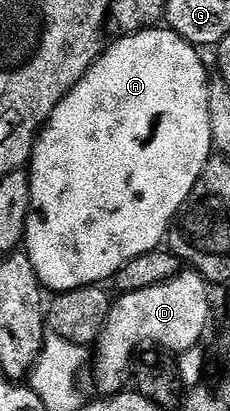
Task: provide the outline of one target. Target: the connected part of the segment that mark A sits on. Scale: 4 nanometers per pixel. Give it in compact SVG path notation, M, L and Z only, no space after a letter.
M153 29L137 35L126 35L117 38L113 43L116 43L113 47L103 48L100 58L93 63L92 68L57 105L40 134L36 136L36 146L32 148L30 160L32 208L26 221L22 247L30 257L30 265L34 265L34 273L40 279L41 288L48 290L49 287L52 293L103 284L103 279L111 280L115 277L118 269L126 265L126 261L134 261L134 257L142 257L142 253L157 250L165 242L169 223L178 213L178 209L182 209L186 197L190 197L202 169L214 155L208 109L210 74L208 75L203 61L200 60L201 52L167 29Z

